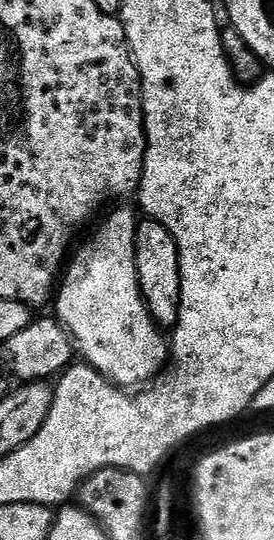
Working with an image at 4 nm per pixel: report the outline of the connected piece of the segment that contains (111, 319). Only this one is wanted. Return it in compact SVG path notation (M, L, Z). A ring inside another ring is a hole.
M130 205L115 206L98 232L69 256L56 291L56 318L70 332L77 354L85 362L115 387L138 389L157 380L167 366L168 339L162 336L163 328L154 322L140 290L134 260L140 219L133 206L126 206Z

